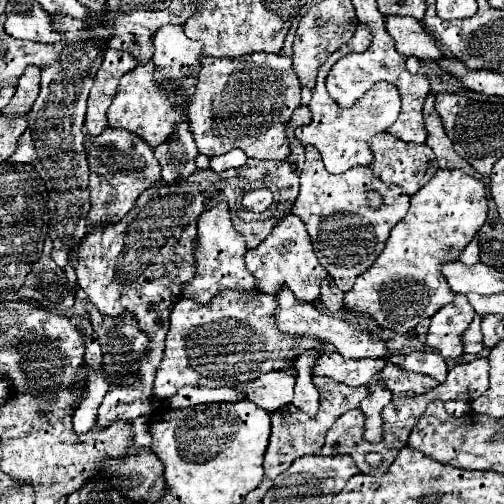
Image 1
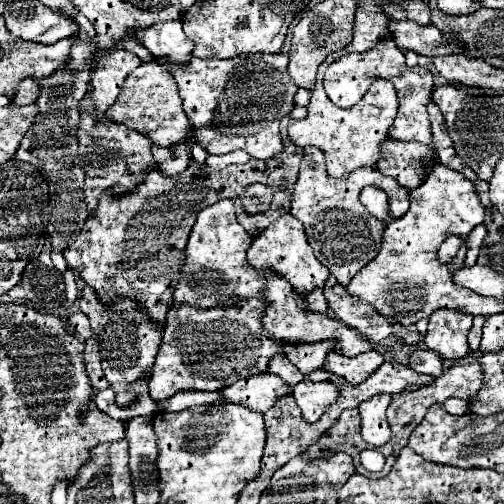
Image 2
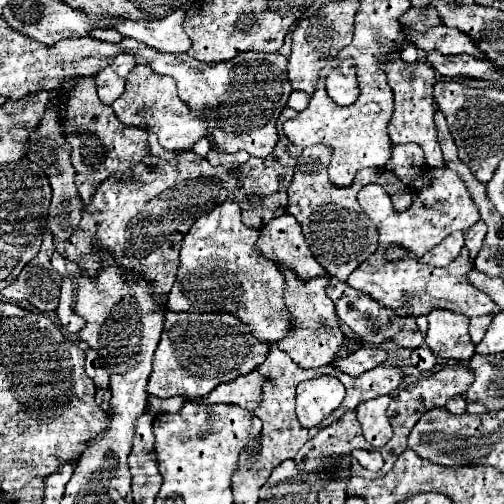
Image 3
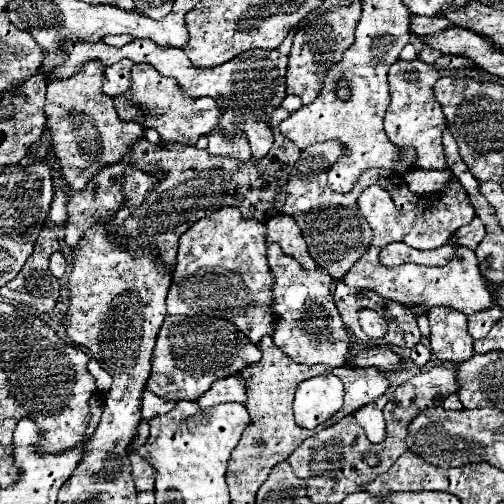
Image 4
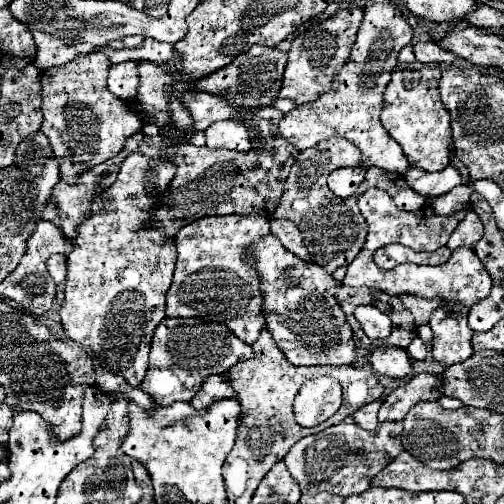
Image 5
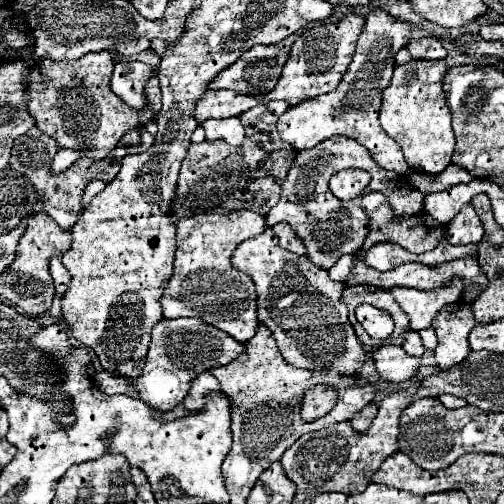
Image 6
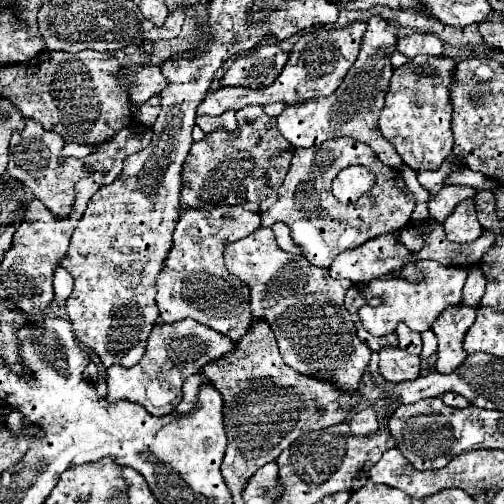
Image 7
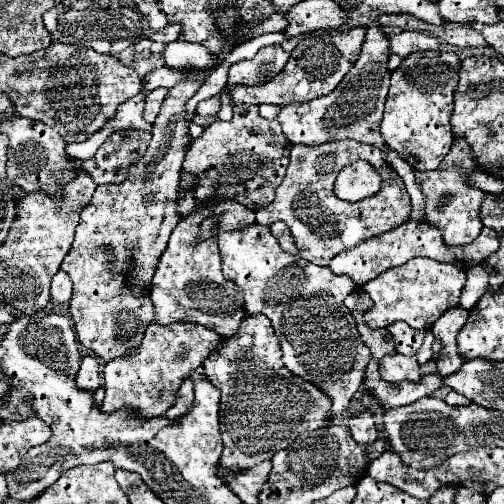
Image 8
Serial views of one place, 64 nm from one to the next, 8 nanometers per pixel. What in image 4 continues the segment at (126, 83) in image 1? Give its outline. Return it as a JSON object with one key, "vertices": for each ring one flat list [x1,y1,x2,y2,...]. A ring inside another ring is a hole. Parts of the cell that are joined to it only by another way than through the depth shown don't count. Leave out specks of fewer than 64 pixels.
{"vertices":[[134,64,132,84,124,96,114,100,116,112,126,122,138,122,142,128,154,128,160,134,162,144,186,144,194,146,200,136,212,132,220,120,220,110,212,98,192,100,182,94,176,80,160,76,150,64]]}

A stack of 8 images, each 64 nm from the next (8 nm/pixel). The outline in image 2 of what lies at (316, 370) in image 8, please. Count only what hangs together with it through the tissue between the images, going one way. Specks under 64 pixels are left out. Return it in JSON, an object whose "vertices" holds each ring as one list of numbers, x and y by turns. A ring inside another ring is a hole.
{"vertices":[[318,288,318,290,310,292,310,294,306,294,304,300,308,302,308,308,310,308,312,312,328,314,328,302,326,302,326,298,324,298,324,294,322,294,322,288],[324,340,324,342,314,342,314,344,286,344,284,350,286,350,286,356,290,358,290,362,304,374,308,376,310,372,318,370,328,352,334,350,334,342,332,340]]}

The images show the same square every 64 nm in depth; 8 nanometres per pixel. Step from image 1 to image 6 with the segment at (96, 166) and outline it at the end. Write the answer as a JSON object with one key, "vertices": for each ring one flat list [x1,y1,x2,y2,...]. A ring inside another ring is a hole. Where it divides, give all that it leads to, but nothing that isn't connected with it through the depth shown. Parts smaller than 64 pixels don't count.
{"vertices":[[88,52,86,56,78,60,64,60,64,62,52,62,52,60,40,60,30,70,30,84,28,84,28,110,36,118,36,126,52,136,58,144,58,148,72,148,72,150,86,150,86,152,112,152,120,138,138,126,138,112,134,108,128,108,112,90,110,90,110,78,112,78,114,60,110,52]]}

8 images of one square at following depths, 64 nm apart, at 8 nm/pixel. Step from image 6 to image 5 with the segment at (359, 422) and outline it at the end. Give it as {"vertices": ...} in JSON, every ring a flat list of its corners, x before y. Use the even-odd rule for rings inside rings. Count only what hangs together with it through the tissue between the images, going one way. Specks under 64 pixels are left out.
{"vertices":[[380,398,380,400,374,400,374,402,366,404,366,406,362,406,352,418,356,420,356,424,358,424,360,428,364,428,364,430,368,430,368,432,376,432,380,406,382,406,382,398]]}

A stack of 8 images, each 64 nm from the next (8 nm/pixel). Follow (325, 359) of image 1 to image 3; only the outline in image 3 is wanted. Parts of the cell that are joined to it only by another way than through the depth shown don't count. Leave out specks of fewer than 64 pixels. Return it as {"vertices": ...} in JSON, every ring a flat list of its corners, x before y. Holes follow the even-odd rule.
{"vertices":[[360,348,354,354,336,356,336,360,332,360,332,366,348,376,360,376,360,374,368,372,370,368,384,364,386,358,388,358,388,354,380,348]]}

